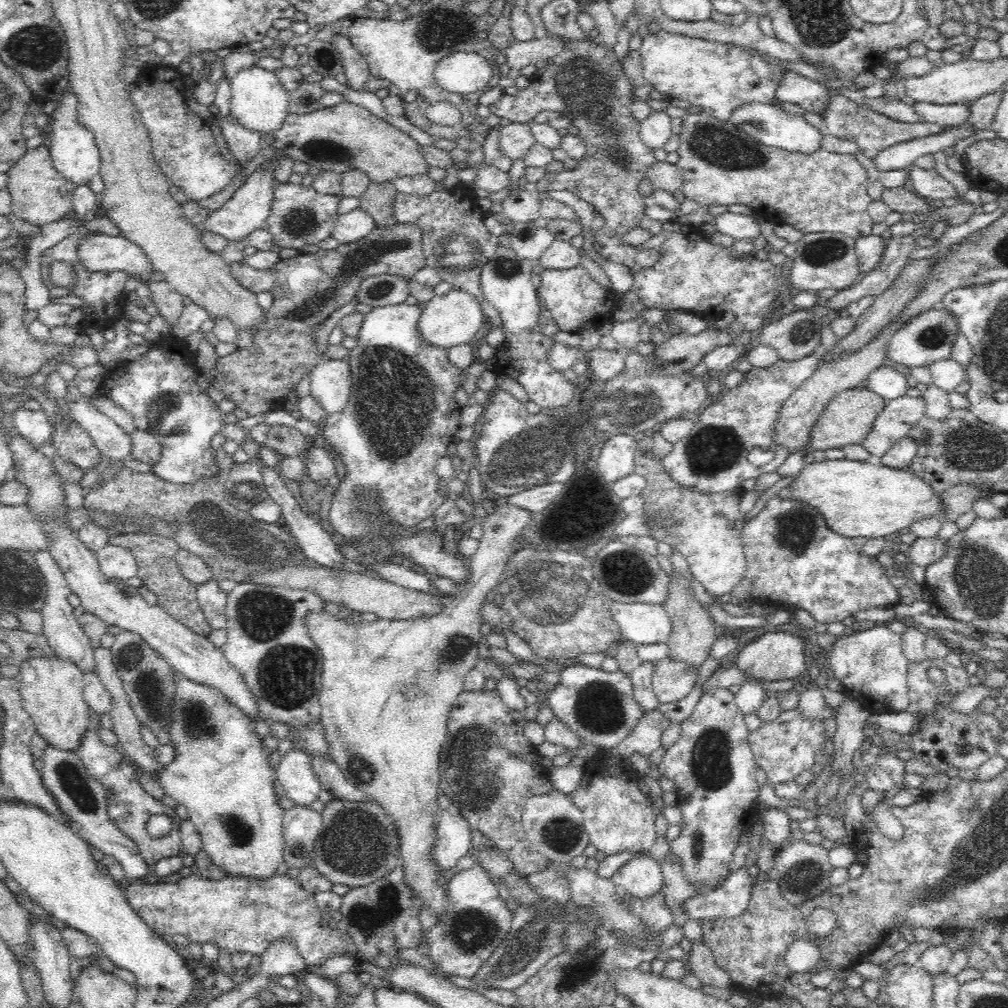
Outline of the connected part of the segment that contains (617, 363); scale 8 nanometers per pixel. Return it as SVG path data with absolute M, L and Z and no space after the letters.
M596 346L594 350L590 350L585 355L589 362L589 371L592 380L608 380L614 376L618 376L623 371L625 364L625 353L612 349L605 350L600 346Z

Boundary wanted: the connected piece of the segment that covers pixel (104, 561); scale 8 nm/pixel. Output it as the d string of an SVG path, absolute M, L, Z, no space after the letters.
M107 544L97 554L100 569L108 579L118 578L126 583L130 578L137 576L138 566L130 551Z

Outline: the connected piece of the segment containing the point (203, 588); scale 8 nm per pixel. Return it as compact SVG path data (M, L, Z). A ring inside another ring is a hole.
M213 579L197 586L197 599L200 608L213 630L223 629L227 623L228 593L222 590L218 584L219 582Z

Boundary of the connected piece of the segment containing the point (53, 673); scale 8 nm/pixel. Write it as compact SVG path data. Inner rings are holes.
M55 653L52 656L34 656L19 664L19 691L26 712L34 721L37 733L62 750L75 751L82 735L89 728L89 706L83 697L83 672L71 660L64 660Z

